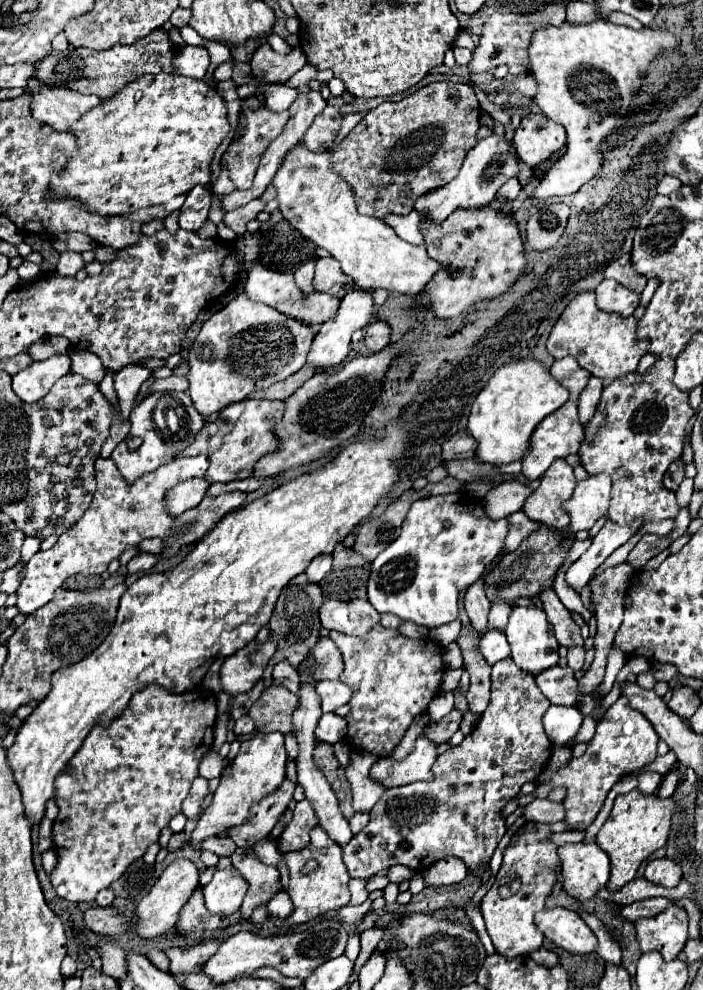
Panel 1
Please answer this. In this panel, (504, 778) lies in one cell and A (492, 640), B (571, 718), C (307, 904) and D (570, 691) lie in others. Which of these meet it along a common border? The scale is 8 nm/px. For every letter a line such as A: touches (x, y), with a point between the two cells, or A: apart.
A: touches (500, 660)
B: touches (544, 728)
C: touches (344, 863)
D: touches (542, 691)

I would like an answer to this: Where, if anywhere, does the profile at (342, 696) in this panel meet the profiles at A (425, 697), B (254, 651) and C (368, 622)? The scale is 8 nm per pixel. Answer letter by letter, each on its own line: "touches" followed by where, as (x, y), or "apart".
A: touches (348, 687)
B: apart
C: apart

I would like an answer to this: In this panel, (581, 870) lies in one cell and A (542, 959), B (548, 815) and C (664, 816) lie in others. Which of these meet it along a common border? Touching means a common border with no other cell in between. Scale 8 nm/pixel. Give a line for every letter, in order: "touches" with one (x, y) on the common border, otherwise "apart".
A: apart
B: apart
C: touches (608, 859)

